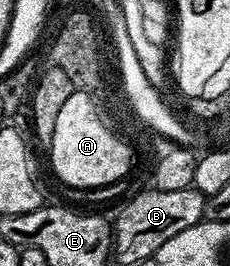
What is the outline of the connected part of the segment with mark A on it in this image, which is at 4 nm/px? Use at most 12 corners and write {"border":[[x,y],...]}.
{"border":[[72,92],[48,154],[70,187],[130,171],[130,147],[96,99]]}

